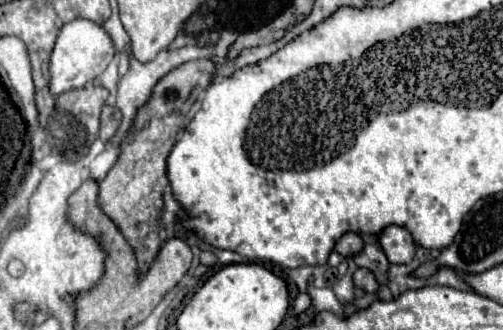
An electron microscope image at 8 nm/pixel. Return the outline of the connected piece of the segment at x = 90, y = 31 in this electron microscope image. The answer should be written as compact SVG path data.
M78 18L72 22L66 22L58 34L52 58L50 58L50 90L52 94L60 94L72 88L82 88L88 82L92 82L96 76L100 76L106 66L112 62L116 54L112 36L104 30L102 24L94 24L94 20Z

